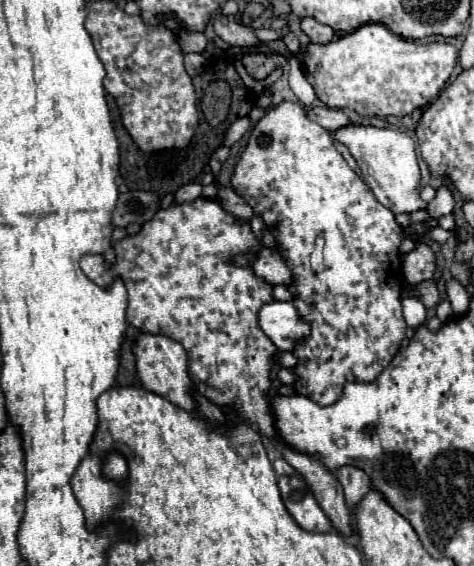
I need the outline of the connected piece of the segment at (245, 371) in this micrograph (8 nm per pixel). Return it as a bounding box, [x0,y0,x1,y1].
[80,198,352,536]

